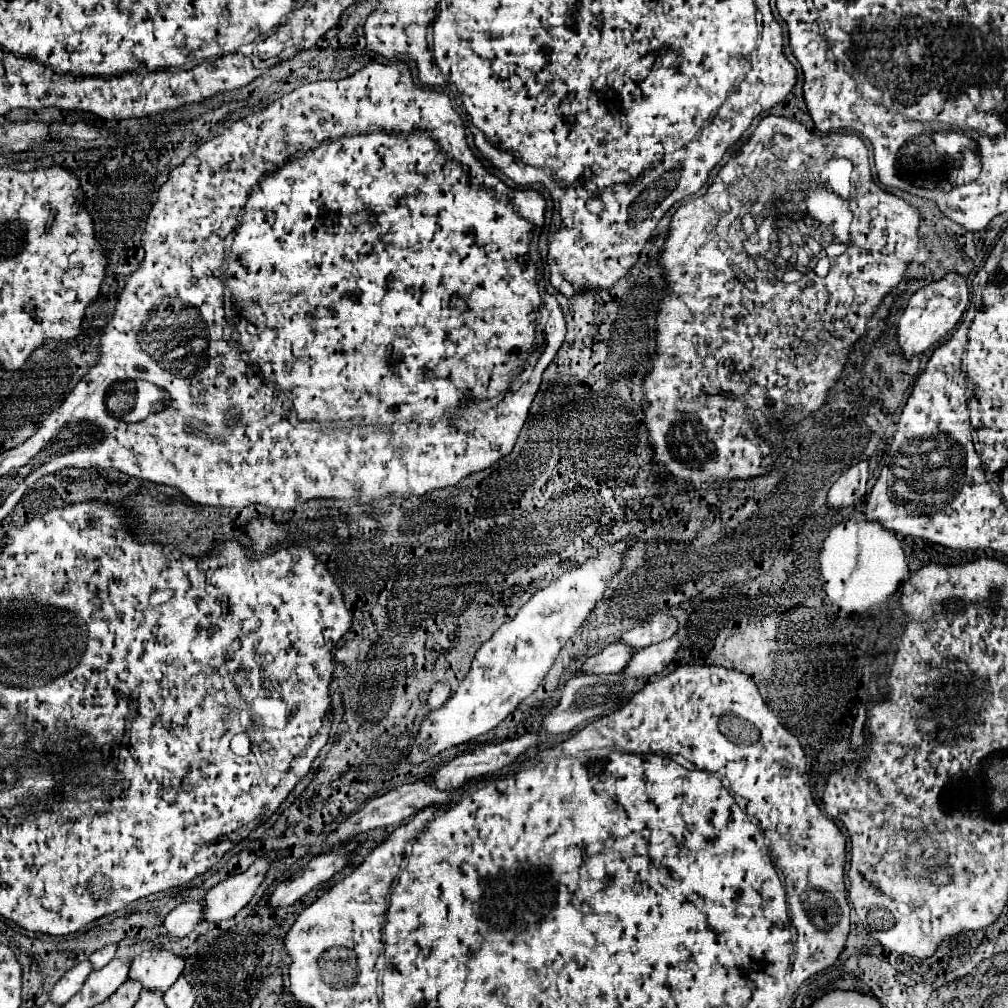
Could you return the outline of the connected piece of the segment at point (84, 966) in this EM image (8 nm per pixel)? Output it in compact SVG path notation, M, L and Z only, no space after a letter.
M83 961L79 965L75 965L73 969L69 969L53 987L51 999L57 1001L57 1005L65 1005L73 995L77 995L85 983L85 979L89 977L89 973L93 971L89 961Z

